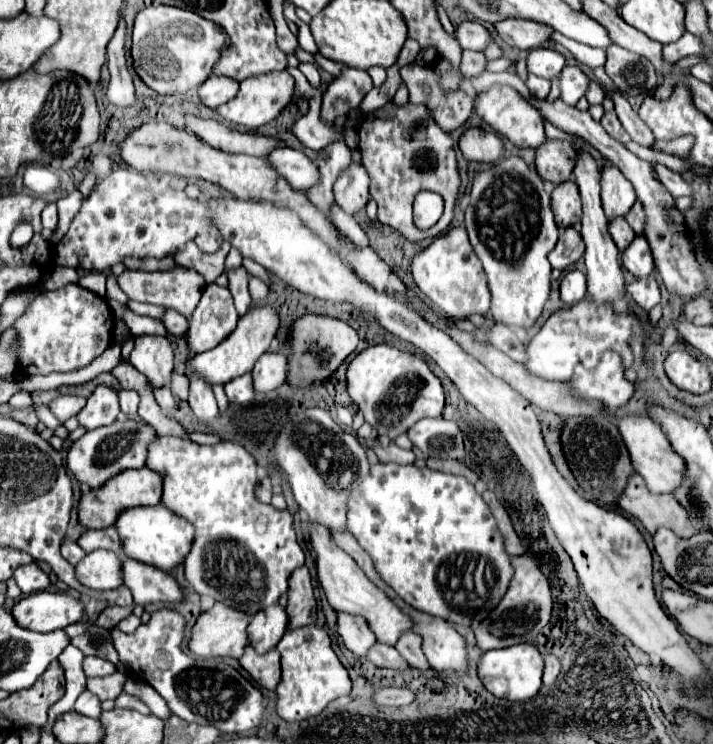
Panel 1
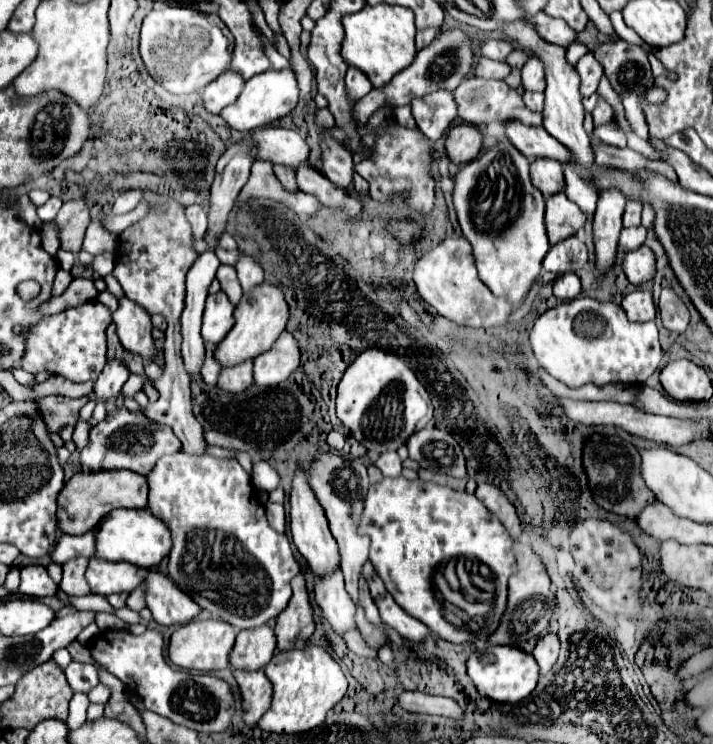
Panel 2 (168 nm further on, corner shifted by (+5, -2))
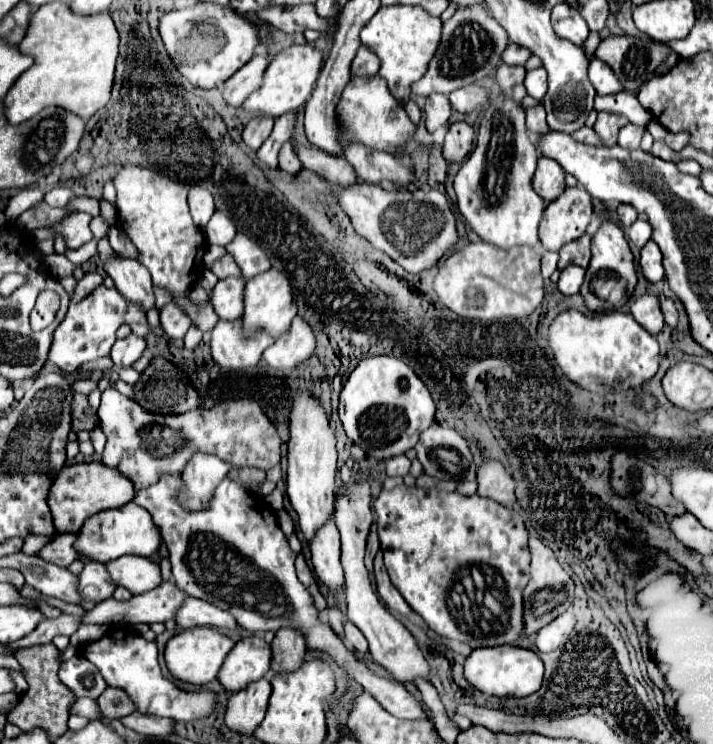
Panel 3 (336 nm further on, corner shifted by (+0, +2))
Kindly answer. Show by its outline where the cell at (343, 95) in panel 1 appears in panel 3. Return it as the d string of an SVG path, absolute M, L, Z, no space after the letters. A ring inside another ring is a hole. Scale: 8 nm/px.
M360 47L354 61L352 61L352 75L354 77L370 77L376 75L380 67L380 61L376 61L376 55L370 49Z

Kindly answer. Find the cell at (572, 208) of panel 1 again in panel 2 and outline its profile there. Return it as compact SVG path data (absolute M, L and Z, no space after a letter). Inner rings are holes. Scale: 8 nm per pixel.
M563 191L551 195L545 205L545 229L549 235L549 245L563 241L563 237L575 235L587 221L587 215L567 199Z

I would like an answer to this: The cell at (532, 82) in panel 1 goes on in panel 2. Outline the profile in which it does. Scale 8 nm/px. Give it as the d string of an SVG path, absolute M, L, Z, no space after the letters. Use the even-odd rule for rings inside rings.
M525 93L523 101L531 111L543 111L543 93Z

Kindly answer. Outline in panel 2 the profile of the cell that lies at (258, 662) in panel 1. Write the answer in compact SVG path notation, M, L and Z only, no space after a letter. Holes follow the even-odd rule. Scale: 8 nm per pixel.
M233 671L233 677L241 691L243 721L247 725L257 725L271 705L271 683L263 671Z

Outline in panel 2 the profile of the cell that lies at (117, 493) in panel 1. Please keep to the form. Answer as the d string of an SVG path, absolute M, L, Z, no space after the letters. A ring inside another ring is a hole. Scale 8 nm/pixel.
M107 471L107 473L75 473L65 489L57 497L57 521L59 529L69 535L81 535L93 531L95 525L113 509L143 509L147 507L147 479L131 471Z

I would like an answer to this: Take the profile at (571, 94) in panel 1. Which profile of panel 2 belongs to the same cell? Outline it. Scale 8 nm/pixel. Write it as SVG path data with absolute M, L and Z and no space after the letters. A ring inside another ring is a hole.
M587 53L585 57L579 59L577 73L581 77L581 93L583 93L583 97L593 95L597 91L597 85L601 81L601 77L603 77L603 67L593 57L593 53Z

